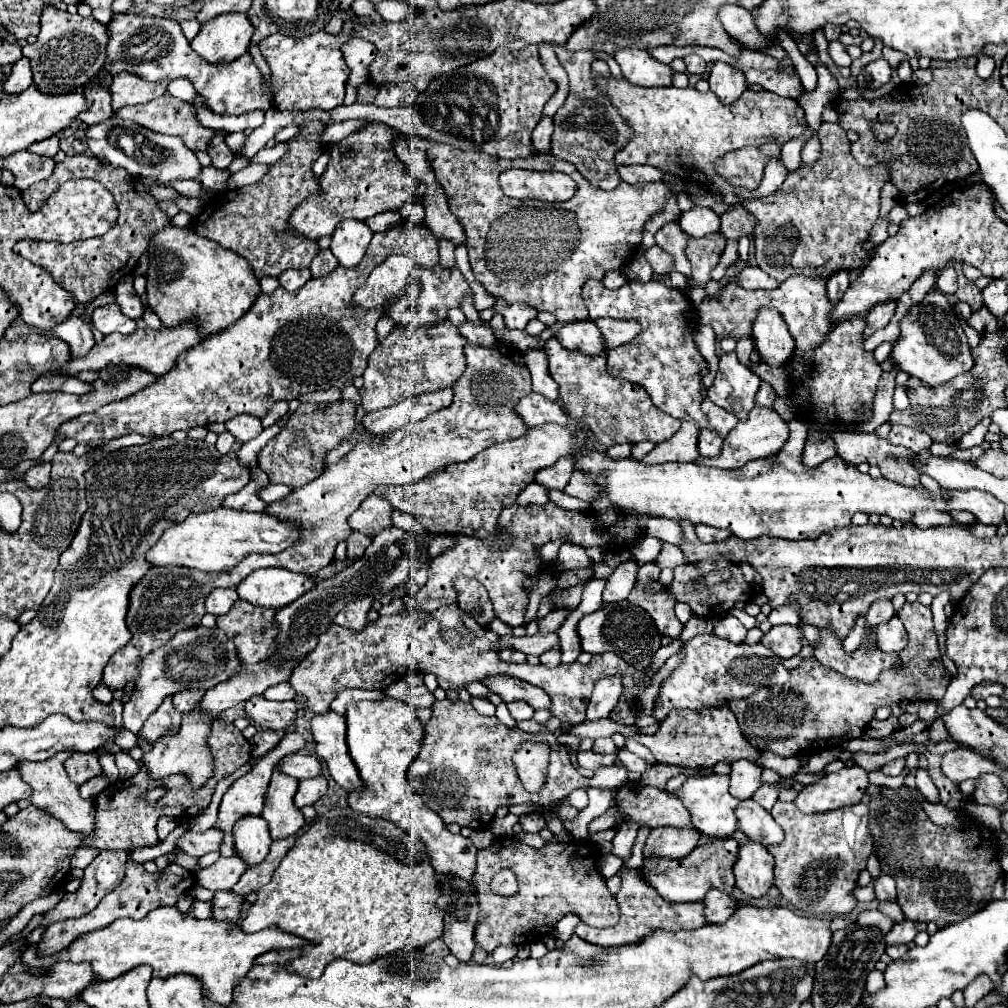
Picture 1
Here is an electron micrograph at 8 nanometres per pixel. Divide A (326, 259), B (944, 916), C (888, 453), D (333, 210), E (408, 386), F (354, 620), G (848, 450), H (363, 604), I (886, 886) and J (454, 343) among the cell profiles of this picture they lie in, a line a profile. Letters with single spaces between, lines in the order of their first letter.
A
B
C G
D
E J
F H
I

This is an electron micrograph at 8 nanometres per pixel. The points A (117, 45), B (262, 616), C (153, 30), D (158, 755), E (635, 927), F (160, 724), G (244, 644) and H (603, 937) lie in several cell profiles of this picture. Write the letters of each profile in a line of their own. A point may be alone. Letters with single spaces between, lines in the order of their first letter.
A C
B G
D
E H
F

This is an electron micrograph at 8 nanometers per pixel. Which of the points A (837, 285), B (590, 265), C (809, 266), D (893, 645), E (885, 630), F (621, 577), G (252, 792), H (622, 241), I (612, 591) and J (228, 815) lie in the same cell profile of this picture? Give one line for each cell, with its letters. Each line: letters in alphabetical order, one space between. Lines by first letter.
A
B H
C
D E
F I
G J

